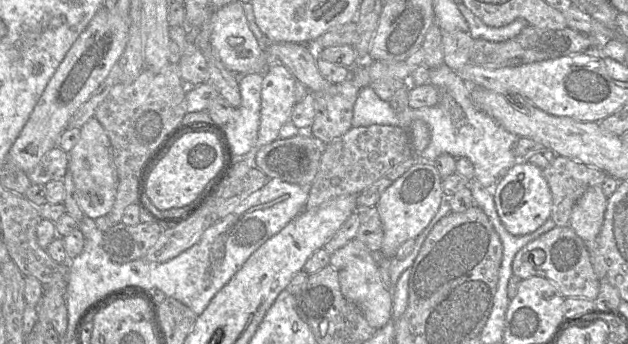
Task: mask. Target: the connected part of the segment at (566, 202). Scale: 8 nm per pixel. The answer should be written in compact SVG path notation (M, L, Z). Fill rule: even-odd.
M556 155L555 159L542 171L552 194L551 218L559 227L570 226L570 216L577 200L590 187L601 186L609 176L603 170L560 155Z

